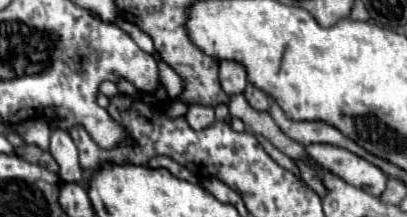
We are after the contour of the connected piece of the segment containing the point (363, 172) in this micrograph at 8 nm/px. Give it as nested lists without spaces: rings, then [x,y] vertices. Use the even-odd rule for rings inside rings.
[[[312,144],[312,158],[324,158],[324,170],[332,172],[350,185],[364,188],[372,196],[380,196],[386,188],[388,178],[380,168],[344,148]]]

